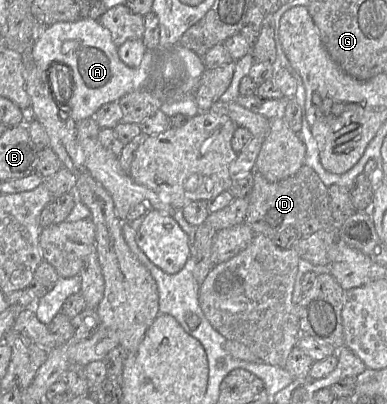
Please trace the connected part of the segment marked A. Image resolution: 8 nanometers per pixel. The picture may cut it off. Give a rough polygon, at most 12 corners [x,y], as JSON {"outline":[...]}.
{"outline":[[81,18],[41,28],[31,56],[62,81],[75,122],[132,91],[181,80],[192,93],[203,56],[179,43],[129,67],[109,30]]}

